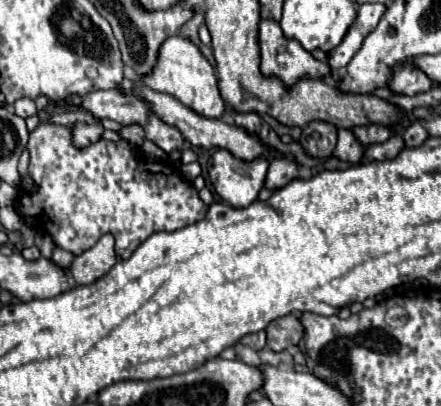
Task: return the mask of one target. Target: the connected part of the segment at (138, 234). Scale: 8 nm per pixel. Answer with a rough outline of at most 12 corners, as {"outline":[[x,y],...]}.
{"outline":[[30,133],[20,213],[74,255],[128,259],[208,205],[126,141]]}

